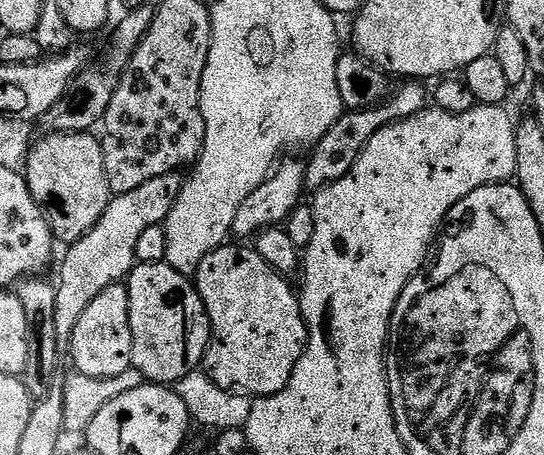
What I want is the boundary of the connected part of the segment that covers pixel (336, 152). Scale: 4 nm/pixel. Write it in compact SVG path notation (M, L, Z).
M419 80L404 81L396 90L394 87L376 106L364 110L347 110L341 115L337 124L333 124L333 128L329 128L329 132L325 132L325 136L321 136L321 140L315 143L310 151L311 158L306 159L304 191L318 192L326 188L330 182L341 180L351 171L355 161L363 155L363 147L369 144L369 140L373 140L373 136L377 136L377 132L381 132L381 128L428 109L429 90L423 86L426 85Z

